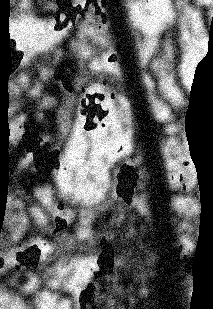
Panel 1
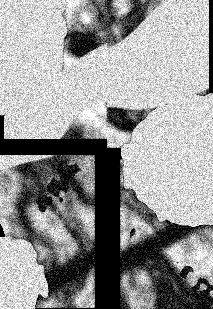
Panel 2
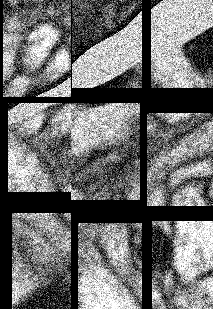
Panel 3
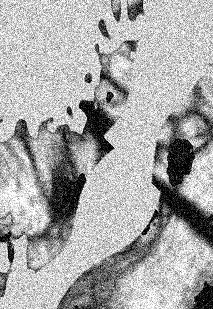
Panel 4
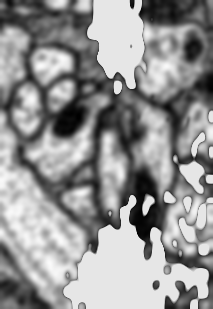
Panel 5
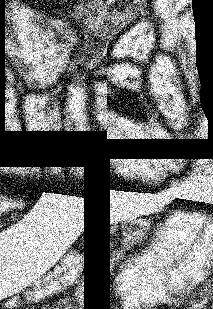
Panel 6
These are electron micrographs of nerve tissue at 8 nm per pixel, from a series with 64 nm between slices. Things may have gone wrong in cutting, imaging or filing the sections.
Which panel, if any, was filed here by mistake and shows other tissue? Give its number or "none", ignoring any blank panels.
1

